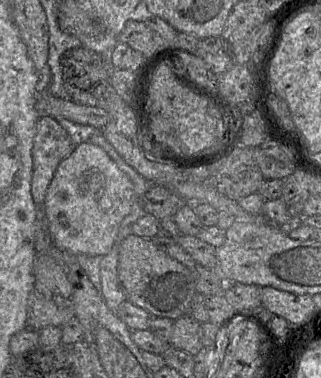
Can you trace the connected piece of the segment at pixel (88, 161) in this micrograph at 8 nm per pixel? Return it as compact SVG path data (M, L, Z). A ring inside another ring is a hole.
M81 143L58 165L48 186L41 212L53 245L69 255L107 255L115 242L122 220L133 205L133 183L110 156L98 145Z

